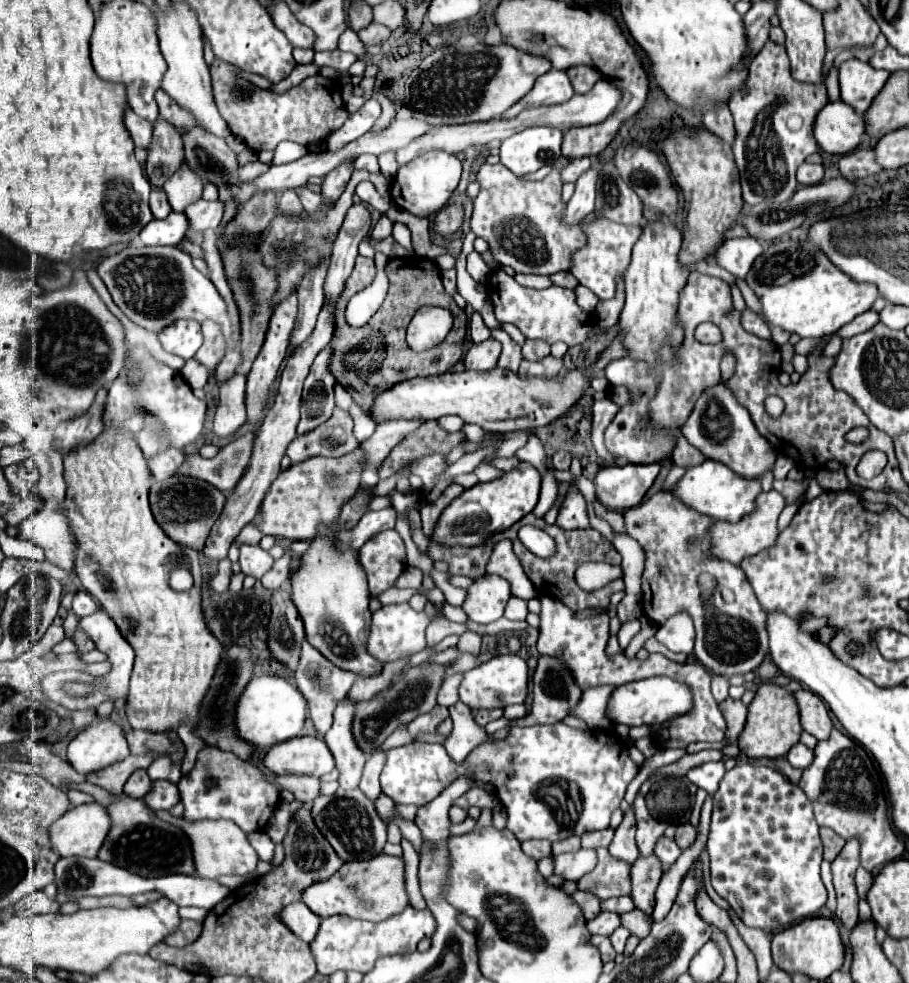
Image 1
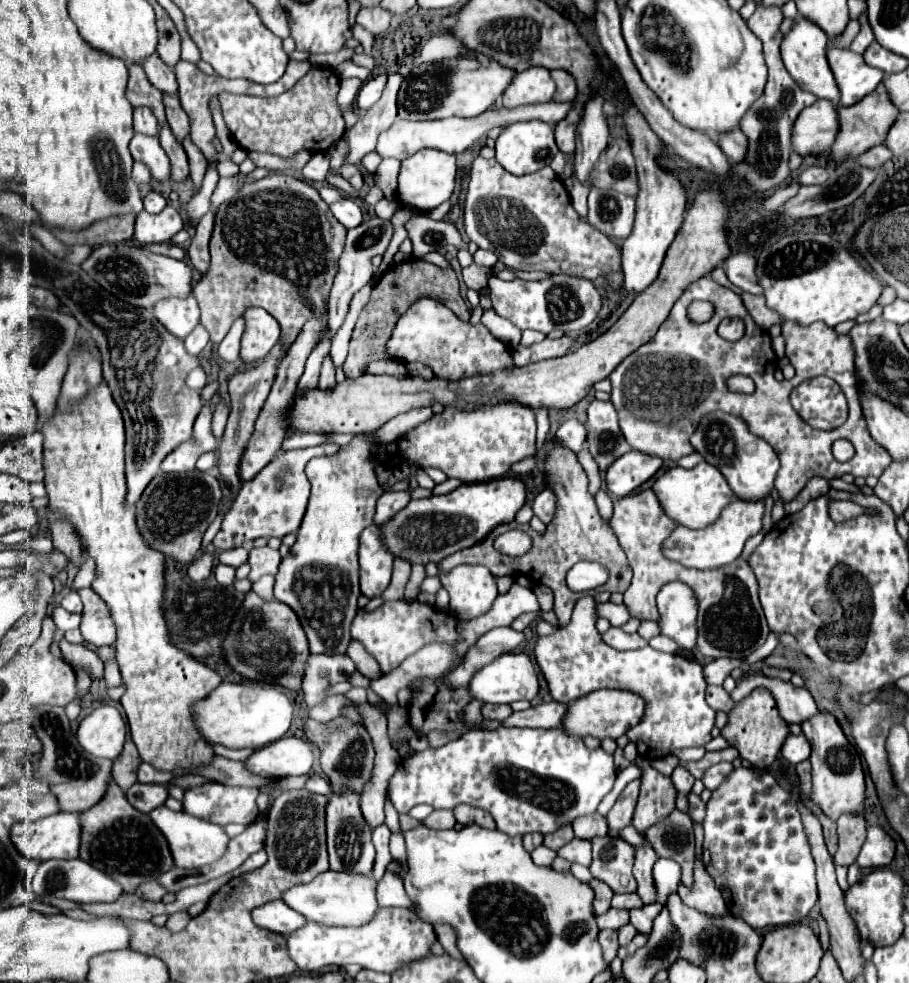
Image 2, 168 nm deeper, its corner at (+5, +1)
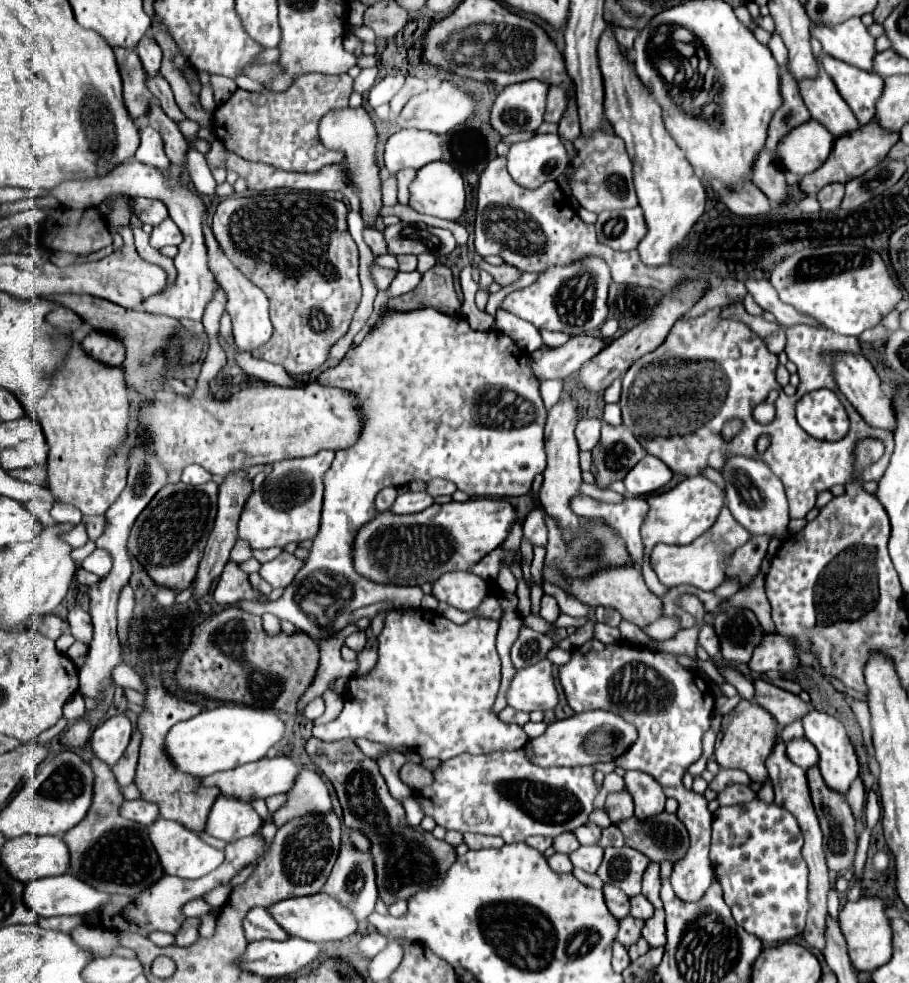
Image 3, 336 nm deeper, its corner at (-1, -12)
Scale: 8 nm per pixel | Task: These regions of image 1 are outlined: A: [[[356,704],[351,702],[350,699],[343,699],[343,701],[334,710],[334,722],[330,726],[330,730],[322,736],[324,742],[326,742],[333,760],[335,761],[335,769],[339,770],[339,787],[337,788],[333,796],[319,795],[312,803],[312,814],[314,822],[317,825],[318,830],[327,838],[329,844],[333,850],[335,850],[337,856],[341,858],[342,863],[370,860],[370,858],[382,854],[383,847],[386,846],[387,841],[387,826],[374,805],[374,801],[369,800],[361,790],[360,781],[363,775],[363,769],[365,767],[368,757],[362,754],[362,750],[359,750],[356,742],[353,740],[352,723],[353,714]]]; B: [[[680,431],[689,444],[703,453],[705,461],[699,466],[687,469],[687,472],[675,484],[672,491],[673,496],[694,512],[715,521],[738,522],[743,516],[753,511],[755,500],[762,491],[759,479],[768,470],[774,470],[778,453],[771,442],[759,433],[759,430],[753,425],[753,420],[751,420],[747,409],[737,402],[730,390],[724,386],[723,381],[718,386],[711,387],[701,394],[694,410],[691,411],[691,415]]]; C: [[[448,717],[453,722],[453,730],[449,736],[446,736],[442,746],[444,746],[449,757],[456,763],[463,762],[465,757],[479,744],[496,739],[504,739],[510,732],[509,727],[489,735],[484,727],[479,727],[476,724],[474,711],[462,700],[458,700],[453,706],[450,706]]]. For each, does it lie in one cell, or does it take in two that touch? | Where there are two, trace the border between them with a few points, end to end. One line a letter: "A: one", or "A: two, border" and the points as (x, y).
A: one
B: two, border (705, 459), (720, 461), (735, 473), (749, 479), (758, 480)
C: one

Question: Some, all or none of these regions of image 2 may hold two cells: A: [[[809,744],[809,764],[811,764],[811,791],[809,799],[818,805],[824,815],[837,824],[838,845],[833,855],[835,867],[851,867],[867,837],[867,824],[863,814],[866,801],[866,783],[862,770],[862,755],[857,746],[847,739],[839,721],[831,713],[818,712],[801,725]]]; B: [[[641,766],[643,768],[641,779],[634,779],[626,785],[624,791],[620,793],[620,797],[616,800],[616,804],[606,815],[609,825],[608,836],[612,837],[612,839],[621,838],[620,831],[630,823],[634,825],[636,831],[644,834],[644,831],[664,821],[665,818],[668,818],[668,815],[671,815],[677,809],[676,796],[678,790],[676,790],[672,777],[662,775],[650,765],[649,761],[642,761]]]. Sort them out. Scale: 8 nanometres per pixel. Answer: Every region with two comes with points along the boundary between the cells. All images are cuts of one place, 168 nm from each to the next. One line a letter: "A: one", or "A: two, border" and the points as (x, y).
A: two, border (862, 815), (844, 813), (834, 821)
B: two, border (641, 779), (636, 801), (631, 822)

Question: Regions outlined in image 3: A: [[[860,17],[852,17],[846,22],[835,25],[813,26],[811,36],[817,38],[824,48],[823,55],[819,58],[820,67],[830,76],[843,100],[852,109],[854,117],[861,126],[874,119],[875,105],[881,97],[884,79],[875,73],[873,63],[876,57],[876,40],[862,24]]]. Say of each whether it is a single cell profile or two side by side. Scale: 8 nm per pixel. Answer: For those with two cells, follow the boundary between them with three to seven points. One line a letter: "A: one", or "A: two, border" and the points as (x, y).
A: two, border (824, 53), (842, 59), (855, 67), (874, 72)

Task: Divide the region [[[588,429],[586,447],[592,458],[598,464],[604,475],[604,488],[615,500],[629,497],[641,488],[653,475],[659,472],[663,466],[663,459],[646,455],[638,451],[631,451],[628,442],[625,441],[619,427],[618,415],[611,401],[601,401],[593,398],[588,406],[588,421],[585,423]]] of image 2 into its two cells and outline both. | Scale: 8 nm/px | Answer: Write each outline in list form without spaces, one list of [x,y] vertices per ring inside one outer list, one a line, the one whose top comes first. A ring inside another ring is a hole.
[[[593,398],[588,406],[586,447],[592,458],[605,473],[616,459],[631,451],[619,427],[618,415],[611,401]]]
[[[630,451],[611,463],[604,475],[604,488],[615,500],[629,497],[641,488],[663,466],[663,459]]]

